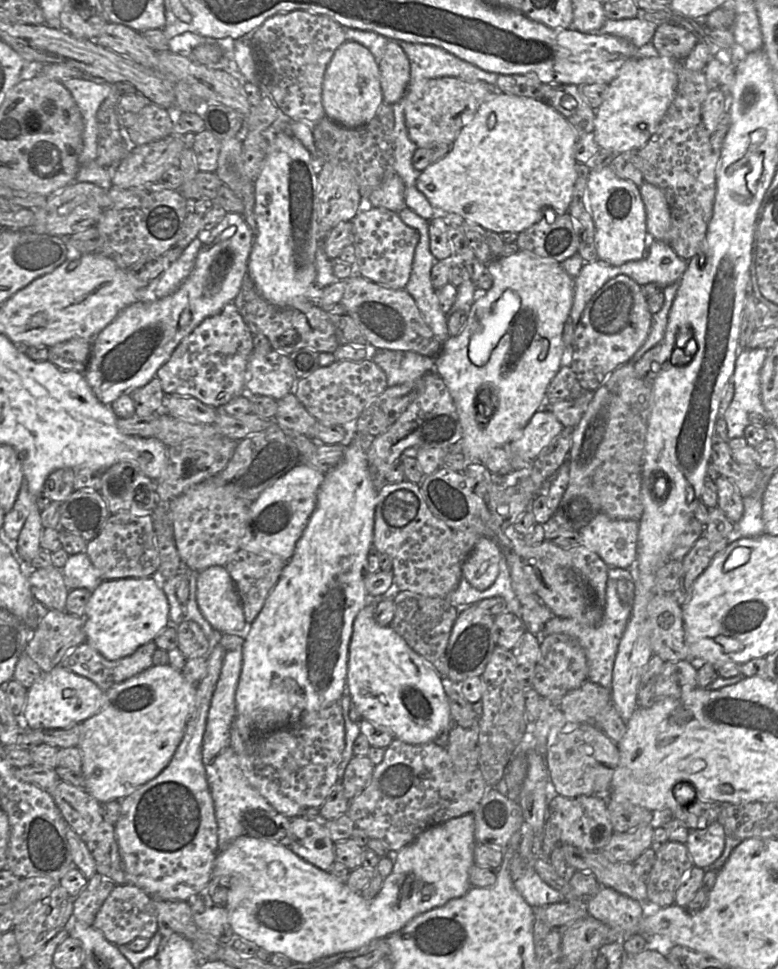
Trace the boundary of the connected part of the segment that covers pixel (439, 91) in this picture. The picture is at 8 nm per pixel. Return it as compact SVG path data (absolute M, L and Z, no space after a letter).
M455 77L428 79L409 85L405 99L405 124L409 137L418 147L452 145L463 126L477 112L483 102L500 91L496 85L484 81L468 82Z

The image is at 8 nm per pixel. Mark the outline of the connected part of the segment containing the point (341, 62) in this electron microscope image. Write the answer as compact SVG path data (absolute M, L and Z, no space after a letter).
M346 41L334 53L323 77L322 104L328 118L346 128L369 123L384 102L379 61L356 41Z

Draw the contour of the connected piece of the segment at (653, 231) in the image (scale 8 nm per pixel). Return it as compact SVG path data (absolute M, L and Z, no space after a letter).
M645 181L639 190L646 210L647 232L655 240L667 241L671 227L671 213L665 193Z

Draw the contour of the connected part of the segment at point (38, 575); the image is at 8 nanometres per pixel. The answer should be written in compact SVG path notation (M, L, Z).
M54 566L31 569L28 581L37 603L48 610L65 611L70 590L67 588L62 571Z

